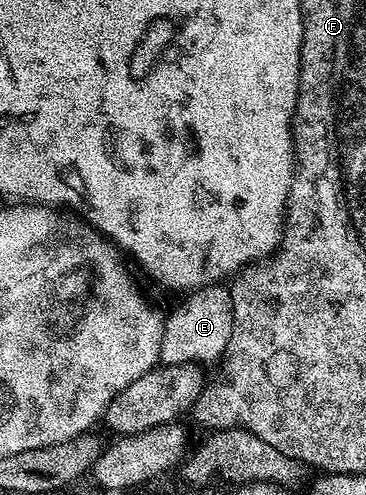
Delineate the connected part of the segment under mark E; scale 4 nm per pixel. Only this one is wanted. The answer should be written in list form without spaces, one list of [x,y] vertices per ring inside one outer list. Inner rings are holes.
[[[223,284],[207,285],[192,291],[181,306],[164,321],[163,346],[160,361],[166,364],[205,364],[207,360],[220,359],[227,350],[232,337],[235,315],[233,314],[234,293]]]

